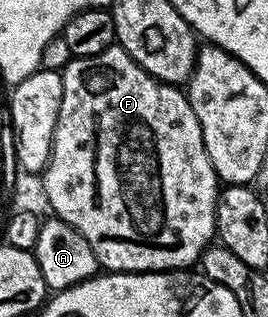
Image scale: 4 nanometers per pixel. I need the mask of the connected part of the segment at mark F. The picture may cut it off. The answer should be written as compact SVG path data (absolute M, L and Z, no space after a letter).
M116 44L108 46L106 50L95 56L72 58L60 73L63 84L62 106L59 108L59 116L55 121L49 162L43 171L45 186L43 198L44 201L49 201L49 206L53 209L50 211L67 224L71 224L71 228L75 228L75 232L79 232L79 236L83 236L83 240L91 244L91 252L95 252L98 267L102 271L115 274L147 274L192 267L214 241L217 233L215 212L217 211L219 179L207 156L201 125L191 108L188 93L176 85L158 82L157 79L152 78L139 63L131 60L126 50Z

